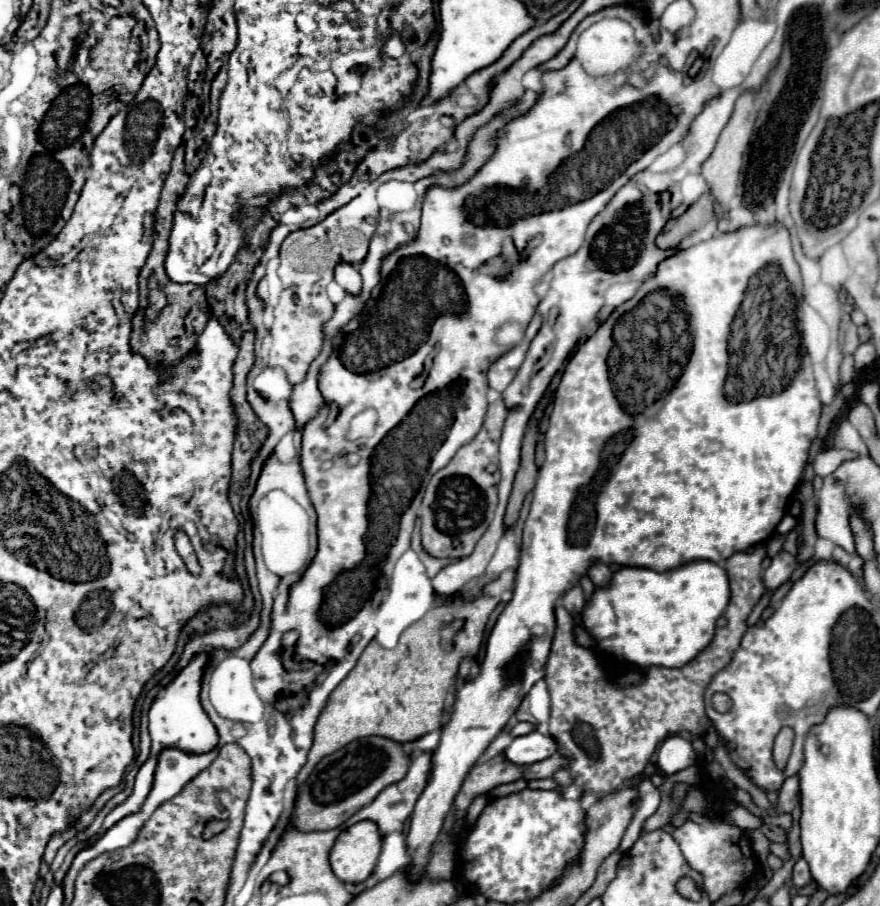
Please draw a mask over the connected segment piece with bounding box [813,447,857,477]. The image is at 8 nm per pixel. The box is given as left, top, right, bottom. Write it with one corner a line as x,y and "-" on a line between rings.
831,447
831,449
819,449
815,461
813,461
813,469
817,475
825,477
829,473
833,473
843,461
849,461
849,459
855,459
857,453
855,451
849,451
849,449
837,449
837,447

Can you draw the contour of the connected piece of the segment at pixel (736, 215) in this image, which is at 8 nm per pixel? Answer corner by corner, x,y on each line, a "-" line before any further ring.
735,207
729,211
729,217
725,217
725,221
719,221
719,231
721,233
729,233
729,231
737,231
743,227
753,225
753,213
747,211
745,207

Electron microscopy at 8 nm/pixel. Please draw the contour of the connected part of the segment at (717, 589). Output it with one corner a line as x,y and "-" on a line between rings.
689,561
663,573
641,567
623,567
613,575
607,587
595,589
583,609
583,623
597,639
599,649
613,653
639,669
651,665
681,667
709,645
715,623
727,603
727,573
713,561

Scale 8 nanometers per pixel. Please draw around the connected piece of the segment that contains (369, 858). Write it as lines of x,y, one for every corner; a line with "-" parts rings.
359,821
341,831
331,851
333,873
343,883
363,883
375,869
383,837
377,823

